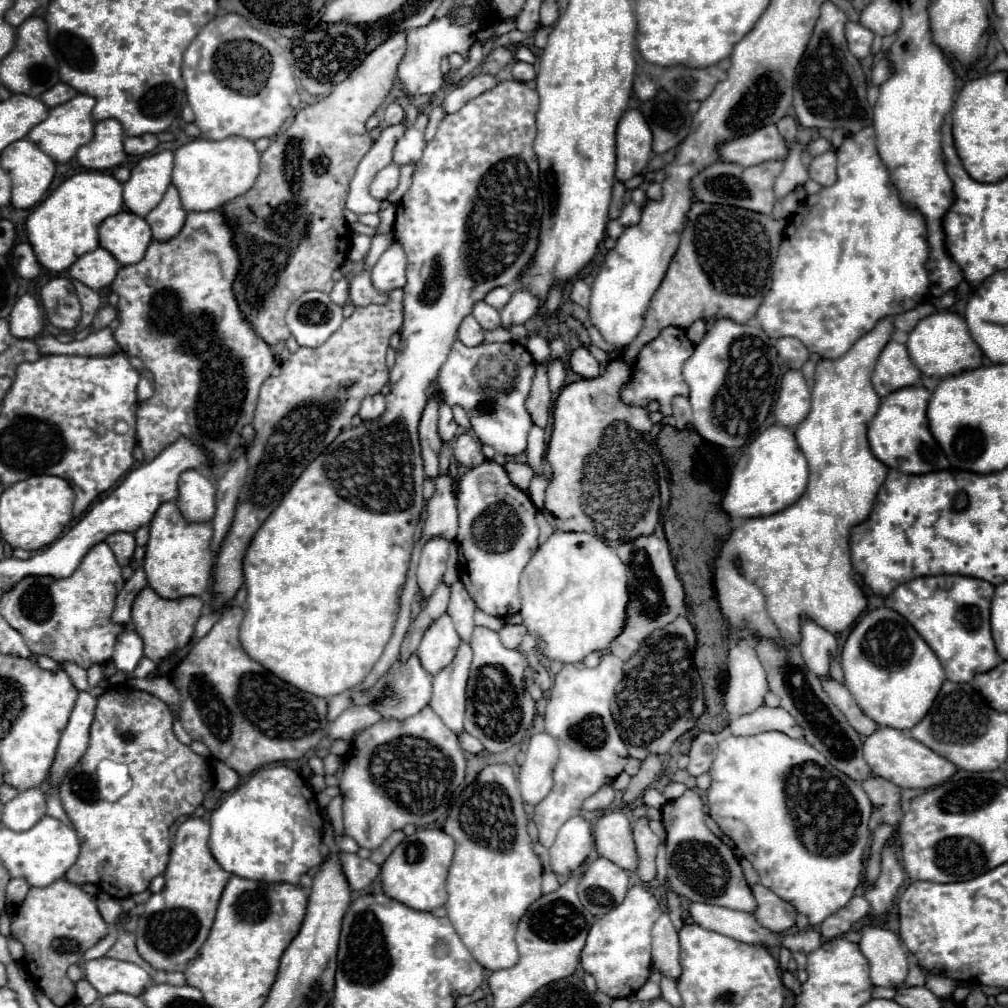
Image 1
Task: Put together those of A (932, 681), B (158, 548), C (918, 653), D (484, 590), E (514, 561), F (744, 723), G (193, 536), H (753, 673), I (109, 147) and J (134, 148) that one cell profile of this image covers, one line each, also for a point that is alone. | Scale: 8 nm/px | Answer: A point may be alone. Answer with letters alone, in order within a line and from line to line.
A C
B G
D E
F
H
I
J

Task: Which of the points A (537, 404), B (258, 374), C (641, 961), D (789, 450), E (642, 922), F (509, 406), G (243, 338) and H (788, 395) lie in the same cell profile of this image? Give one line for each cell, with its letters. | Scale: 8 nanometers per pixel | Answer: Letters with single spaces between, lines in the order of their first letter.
A
B G
C E
D
F
H

